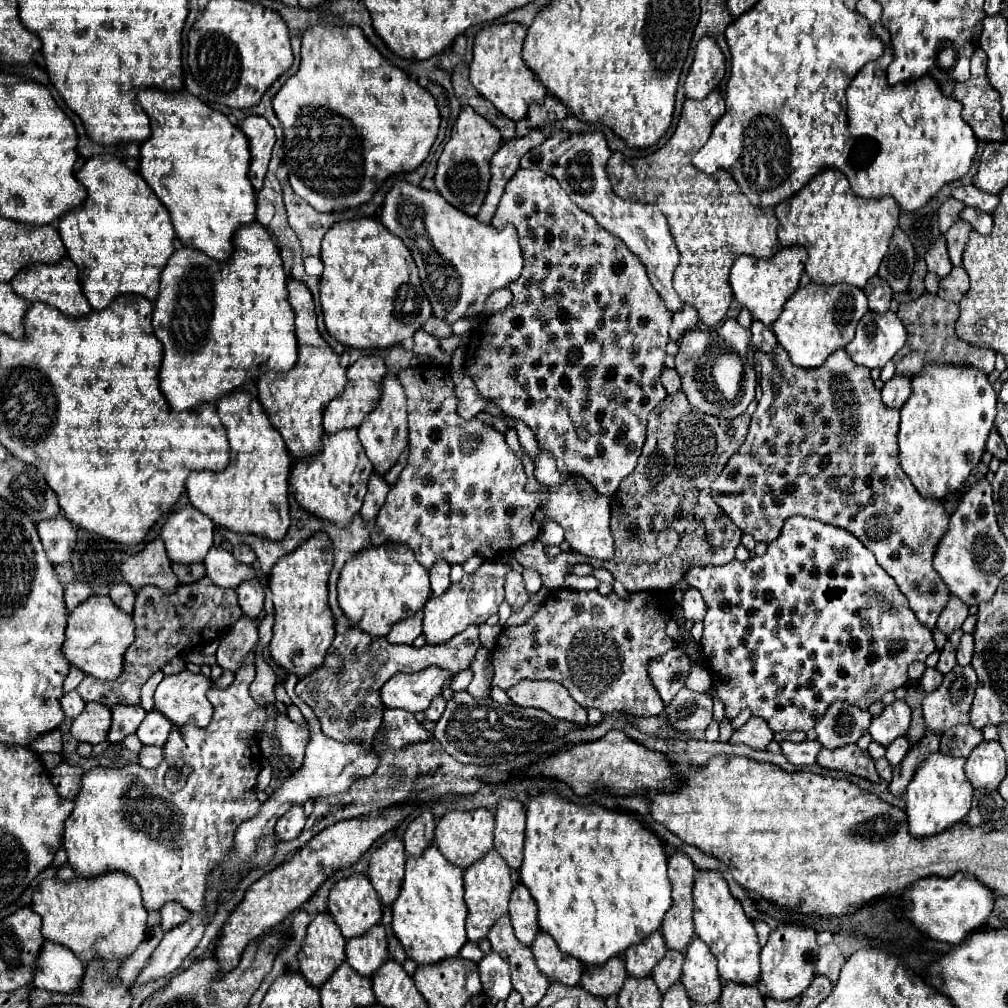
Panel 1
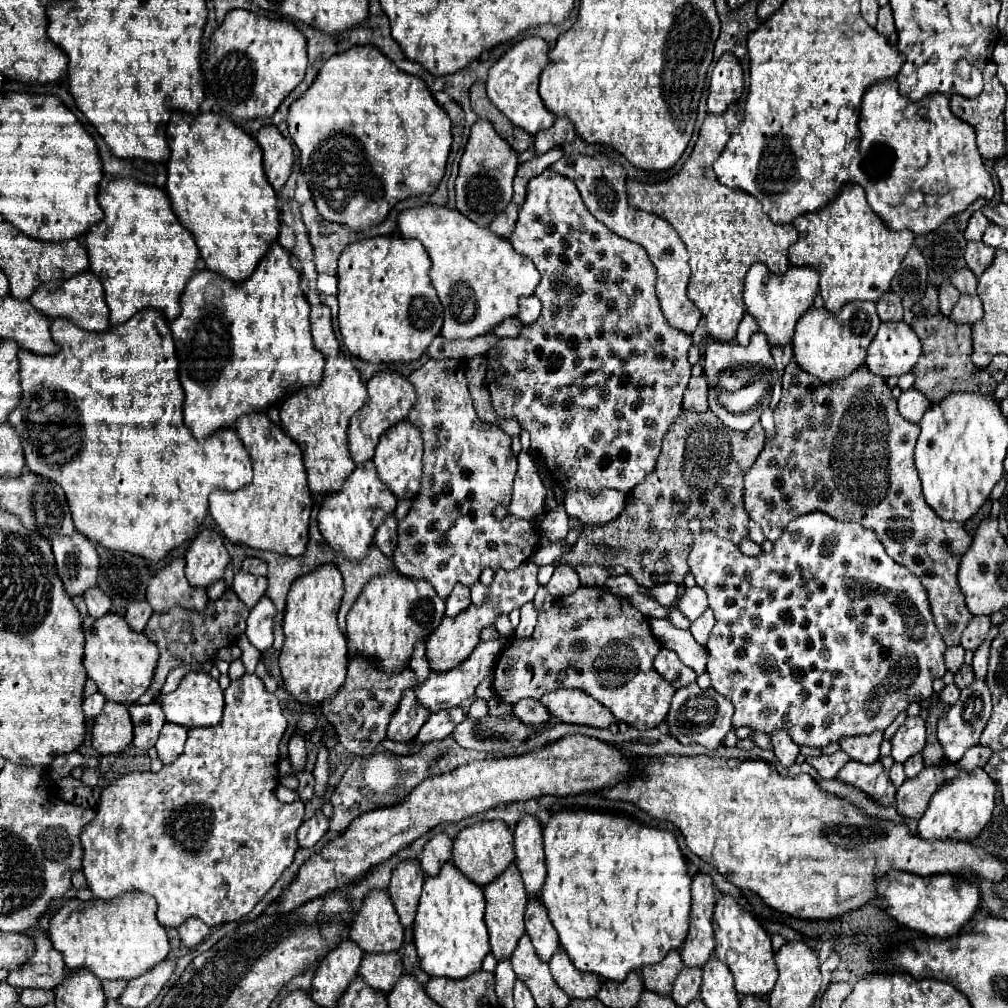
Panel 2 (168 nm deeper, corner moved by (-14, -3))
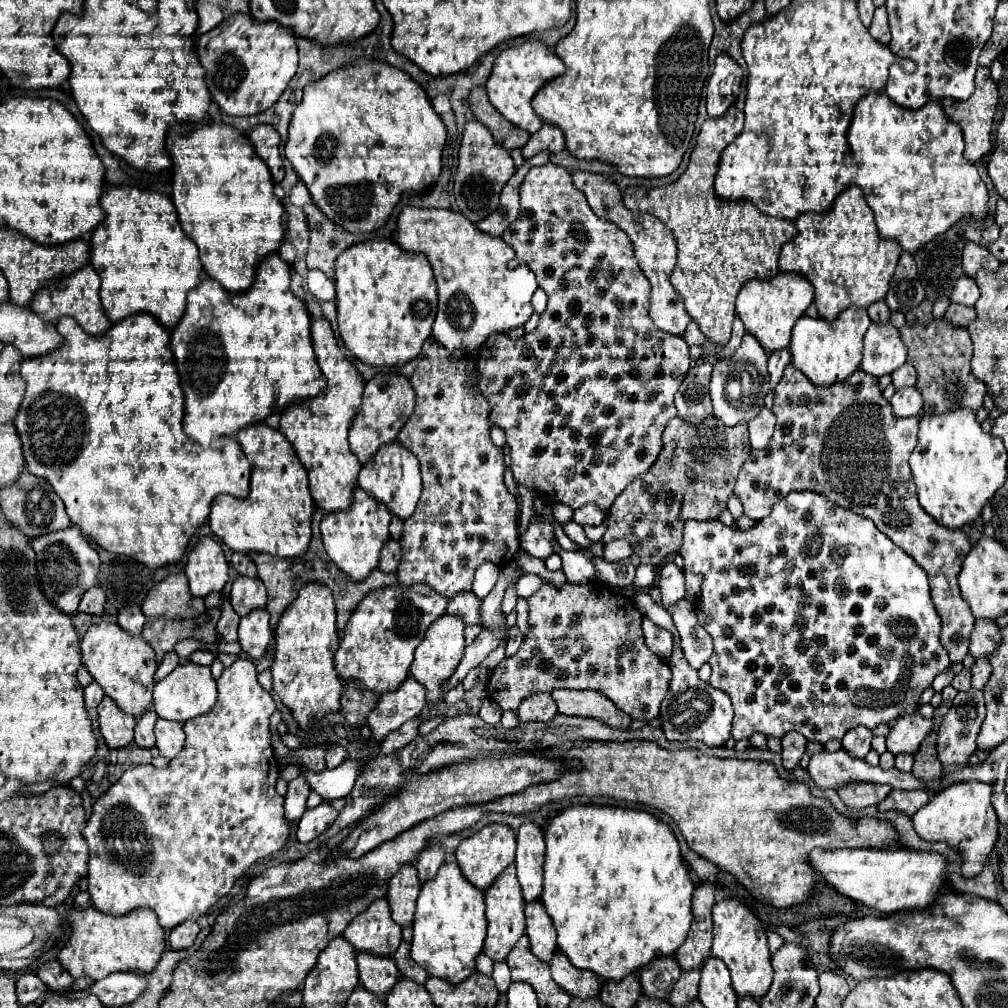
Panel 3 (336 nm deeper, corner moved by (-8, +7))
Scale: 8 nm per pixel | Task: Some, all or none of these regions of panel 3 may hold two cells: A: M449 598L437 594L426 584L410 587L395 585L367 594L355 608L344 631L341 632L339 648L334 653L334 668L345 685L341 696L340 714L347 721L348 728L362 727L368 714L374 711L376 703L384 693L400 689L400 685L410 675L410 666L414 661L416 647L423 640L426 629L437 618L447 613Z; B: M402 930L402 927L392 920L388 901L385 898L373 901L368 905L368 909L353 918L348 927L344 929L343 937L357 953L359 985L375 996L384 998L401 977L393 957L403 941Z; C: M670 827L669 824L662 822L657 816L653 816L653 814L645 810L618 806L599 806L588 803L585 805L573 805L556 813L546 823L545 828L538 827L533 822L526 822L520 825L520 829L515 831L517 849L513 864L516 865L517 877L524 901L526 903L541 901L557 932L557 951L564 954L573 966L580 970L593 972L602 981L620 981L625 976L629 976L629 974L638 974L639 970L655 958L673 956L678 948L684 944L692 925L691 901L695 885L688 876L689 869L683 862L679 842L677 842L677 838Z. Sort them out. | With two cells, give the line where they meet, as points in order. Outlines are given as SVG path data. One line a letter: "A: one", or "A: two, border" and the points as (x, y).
A: two, border (345, 685), (352, 682), (359, 689), (368, 689), (377, 699)
B: two, border (357, 953), (365, 951), (392, 958)
C: two, border (544, 828), (542, 833), (545, 852), (540, 900)

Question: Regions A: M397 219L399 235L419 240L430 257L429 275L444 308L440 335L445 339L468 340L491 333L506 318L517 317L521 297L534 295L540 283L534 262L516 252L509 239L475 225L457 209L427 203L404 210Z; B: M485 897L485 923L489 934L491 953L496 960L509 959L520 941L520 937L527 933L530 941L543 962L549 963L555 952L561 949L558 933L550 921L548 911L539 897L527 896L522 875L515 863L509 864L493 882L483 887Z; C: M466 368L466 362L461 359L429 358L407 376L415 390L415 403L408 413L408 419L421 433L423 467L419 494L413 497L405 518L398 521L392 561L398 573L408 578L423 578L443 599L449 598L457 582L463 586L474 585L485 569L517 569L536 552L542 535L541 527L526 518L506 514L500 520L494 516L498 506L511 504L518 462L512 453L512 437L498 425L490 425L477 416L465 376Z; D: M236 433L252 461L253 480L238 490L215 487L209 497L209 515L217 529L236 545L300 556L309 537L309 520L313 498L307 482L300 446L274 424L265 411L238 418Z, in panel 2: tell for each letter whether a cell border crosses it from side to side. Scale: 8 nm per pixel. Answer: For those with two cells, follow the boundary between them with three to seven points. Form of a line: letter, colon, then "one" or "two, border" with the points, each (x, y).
A: one
B: two, border (529, 898), (523, 918), (525, 932)
C: one
D: one

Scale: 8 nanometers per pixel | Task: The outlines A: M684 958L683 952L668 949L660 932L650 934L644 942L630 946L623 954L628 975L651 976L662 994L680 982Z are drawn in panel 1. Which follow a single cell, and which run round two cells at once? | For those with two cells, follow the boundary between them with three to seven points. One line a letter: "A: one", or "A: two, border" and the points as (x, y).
A: two, border (668, 949), (653, 967), (650, 972), (651, 975)

